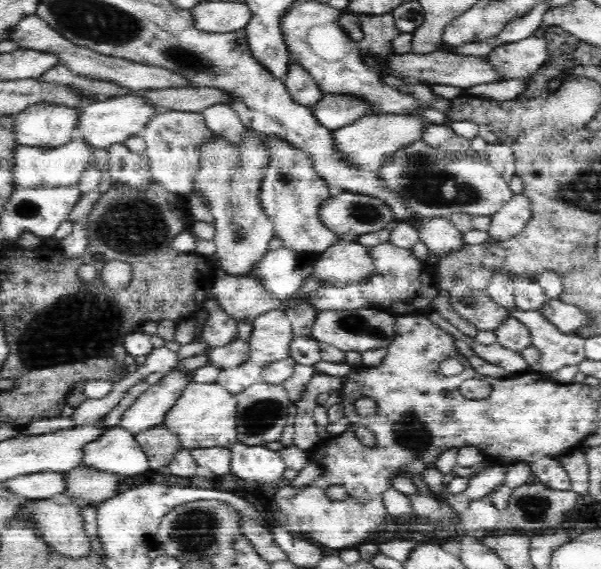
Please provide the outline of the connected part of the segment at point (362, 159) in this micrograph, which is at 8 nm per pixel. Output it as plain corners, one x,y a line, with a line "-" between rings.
412,113
367,114
353,121
351,124
336,128
335,143
345,153
349,163
357,167
369,167
373,170
391,161
391,156
417,141
423,140
423,132
429,122

